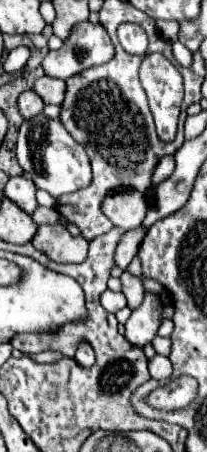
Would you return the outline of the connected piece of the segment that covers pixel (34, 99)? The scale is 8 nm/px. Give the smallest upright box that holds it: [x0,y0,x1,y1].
[18,90,44,120]

